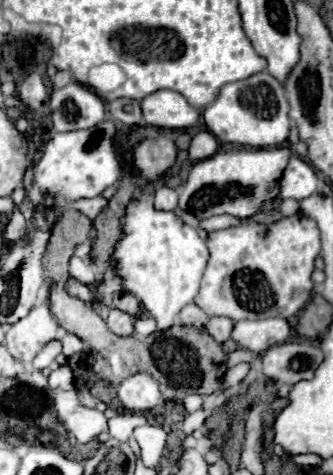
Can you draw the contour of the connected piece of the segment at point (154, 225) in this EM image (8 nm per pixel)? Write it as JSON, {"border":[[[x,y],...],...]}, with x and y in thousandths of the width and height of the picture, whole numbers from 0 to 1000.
{"border":[[[420,402],[402,406],[378,432],[372,453],[360,457],[360,478],[372,499],[342,520],[336,575],[360,583],[366,608],[396,617],[468,680],[474,672],[492,672],[468,663],[541,659],[553,642],[583,634],[601,608],[601,587],[625,554],[625,520],[613,516],[613,503],[523,444],[462,440],[456,423]]]}

